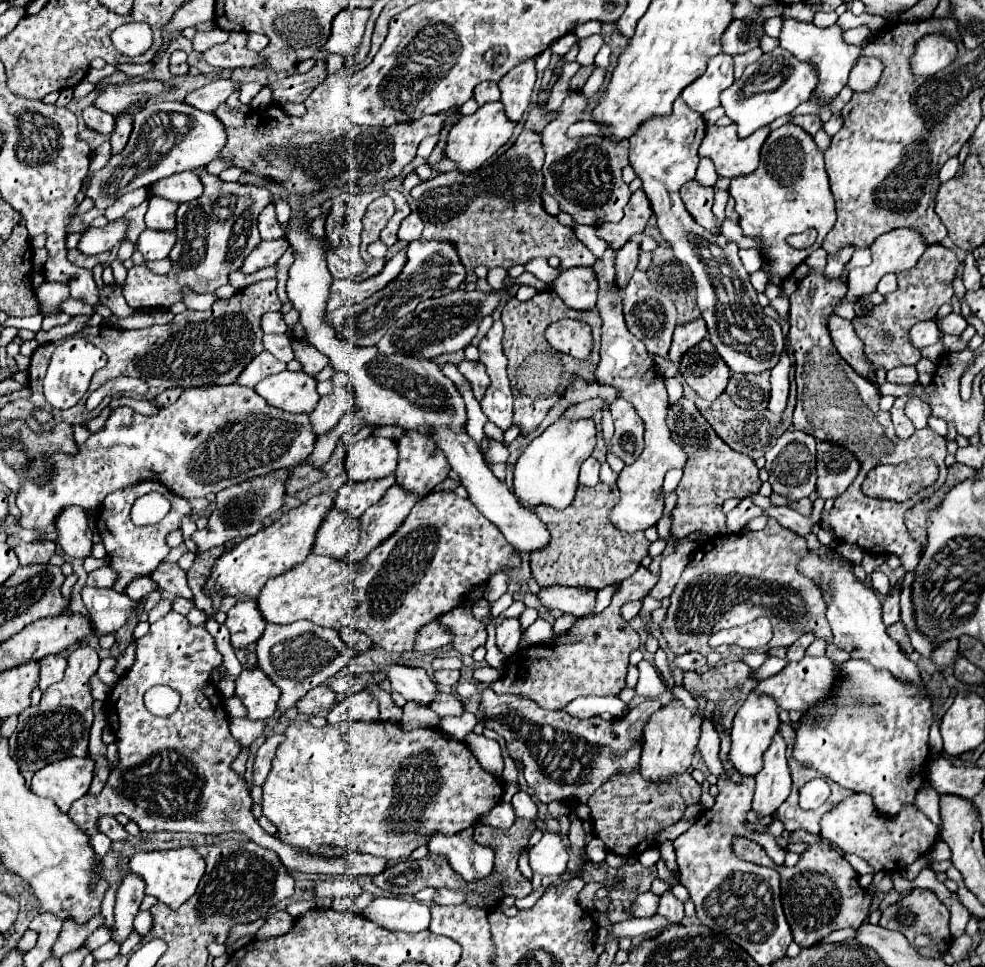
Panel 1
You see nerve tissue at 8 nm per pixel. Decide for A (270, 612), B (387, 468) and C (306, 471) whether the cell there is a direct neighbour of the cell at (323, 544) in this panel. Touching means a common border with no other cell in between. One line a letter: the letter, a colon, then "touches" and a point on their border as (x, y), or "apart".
A: touches (326, 555)
B: apart
C: apart

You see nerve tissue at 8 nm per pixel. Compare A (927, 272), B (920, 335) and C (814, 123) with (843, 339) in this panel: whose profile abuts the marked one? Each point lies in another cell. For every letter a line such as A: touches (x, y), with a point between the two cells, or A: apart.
A: touches (863, 347)
B: apart
C: apart

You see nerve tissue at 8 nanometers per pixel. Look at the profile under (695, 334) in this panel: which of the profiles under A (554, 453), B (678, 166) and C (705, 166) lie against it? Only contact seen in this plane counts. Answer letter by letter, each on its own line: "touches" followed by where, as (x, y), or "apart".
A: apart
B: touches (706, 325)
C: apart

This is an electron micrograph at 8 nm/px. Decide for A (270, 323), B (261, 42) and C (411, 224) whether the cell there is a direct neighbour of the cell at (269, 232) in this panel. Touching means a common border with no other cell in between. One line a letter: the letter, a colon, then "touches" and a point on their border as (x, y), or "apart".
A: apart
B: apart
C: apart

